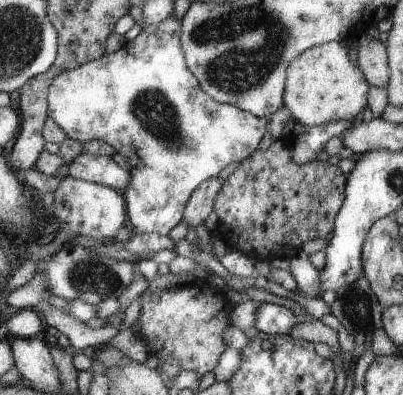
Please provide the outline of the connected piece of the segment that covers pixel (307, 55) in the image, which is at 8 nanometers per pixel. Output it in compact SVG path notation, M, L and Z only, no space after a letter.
M331 41L312 46L295 59L287 72L284 106L302 125L329 125L334 121L351 121L362 115L369 95L369 83L357 61L349 59L349 44Z

